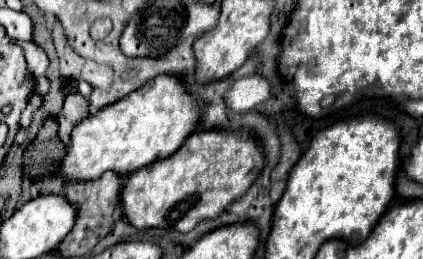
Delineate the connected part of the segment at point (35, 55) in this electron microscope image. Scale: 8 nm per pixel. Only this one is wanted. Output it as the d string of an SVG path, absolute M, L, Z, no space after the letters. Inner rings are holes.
M20 41L18 43L24 49L24 57L26 57L26 65L34 75L44 75L48 69L48 57L44 53L44 49L40 45L36 45L34 41Z

